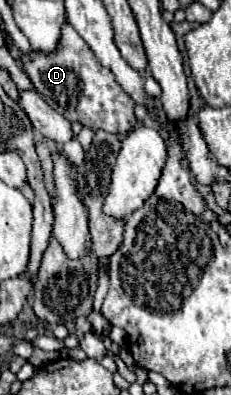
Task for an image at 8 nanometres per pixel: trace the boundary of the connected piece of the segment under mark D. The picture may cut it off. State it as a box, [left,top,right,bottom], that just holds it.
[22,24,136,134]

